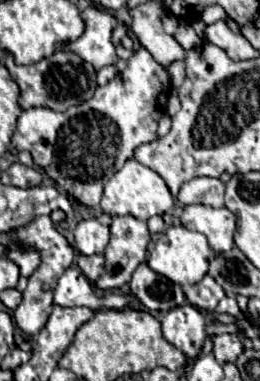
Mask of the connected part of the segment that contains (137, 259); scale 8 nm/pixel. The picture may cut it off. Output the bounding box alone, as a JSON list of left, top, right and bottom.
[95,216,149,290]

